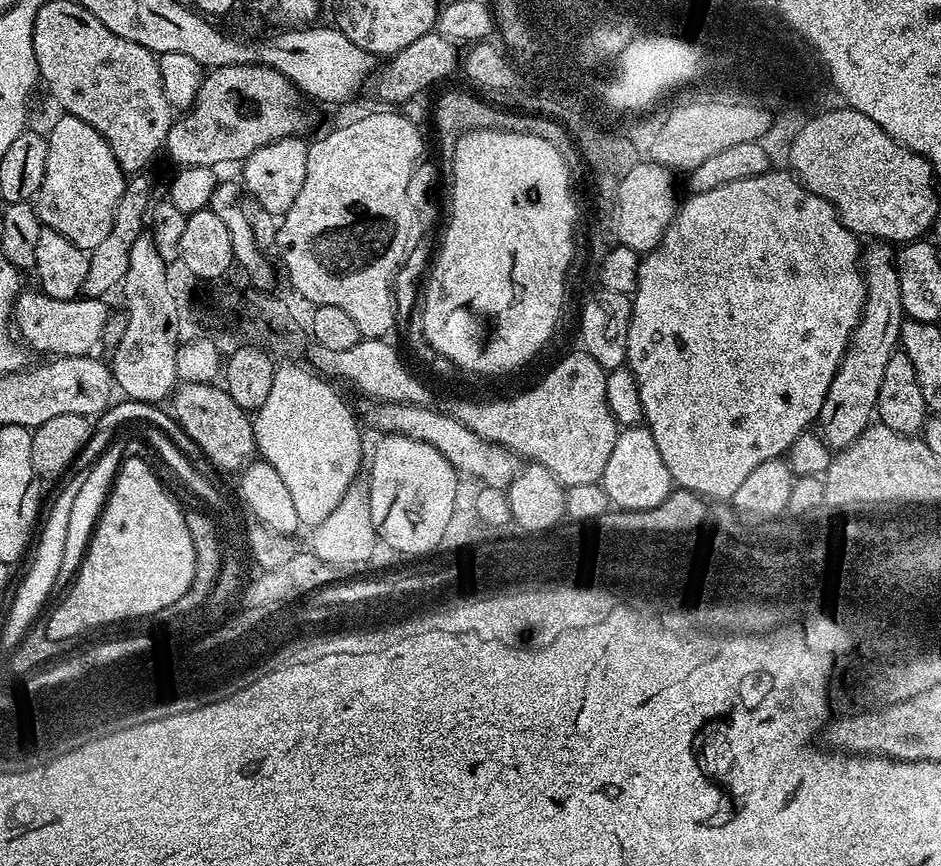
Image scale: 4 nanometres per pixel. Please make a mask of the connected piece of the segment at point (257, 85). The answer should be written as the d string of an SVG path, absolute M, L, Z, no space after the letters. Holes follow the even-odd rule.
M247 64L246 66L222 66L211 69L205 75L202 86L198 90L198 98L192 107L183 113L181 118L173 119L170 134L166 138L163 151L168 152L170 159L176 166L189 168L190 166L206 166L215 169L216 164L232 164L235 160L244 162L248 156L254 154L260 147L276 140L288 137L299 137L308 120L300 112L288 112L296 104L297 89L278 70L263 68L261 64ZM264 108L281 108L284 112L264 112Z

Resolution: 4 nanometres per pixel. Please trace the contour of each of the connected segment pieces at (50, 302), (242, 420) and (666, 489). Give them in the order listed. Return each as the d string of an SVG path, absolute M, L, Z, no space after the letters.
M21 291L15 301L14 328L19 339L33 352L45 352L48 358L58 356L86 356L101 347L103 327L106 326L110 308L100 298L63 300L50 298L46 293Z
M181 383L171 397L170 408L182 430L190 434L194 442L202 448L202 454L212 463L213 469L221 473L236 474L253 463L257 455L252 429L253 417L244 412L242 406L234 402L234 398L230 398L223 386L217 386L215 383Z
M646 426L621 427L617 431L614 450L610 450L610 458L606 461L606 470L600 476L599 483L608 495L609 505L627 511L641 512L647 508L657 508L674 491L670 470L666 470L666 462L662 462L662 454L658 454L658 446L654 446L654 438Z

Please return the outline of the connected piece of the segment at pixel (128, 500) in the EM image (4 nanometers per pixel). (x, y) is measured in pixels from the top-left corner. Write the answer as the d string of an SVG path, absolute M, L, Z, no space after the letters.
M132 460L132 464L124 464L124 472L120 472L120 484L116 484L116 492L107 511L92 531L84 560L75 575L74 588L84 596L75 596L72 590L63 593L64 601L53 610L48 620L48 636L52 640L68 640L87 628L112 624L128 612L140 612L144 618L155 617L152 608L168 604L169 598L187 592L194 577L195 548L185 516L176 512L176 508L172 508L172 500L160 492L160 484L152 480L152 472L148 472L144 464L136 464L136 460Z

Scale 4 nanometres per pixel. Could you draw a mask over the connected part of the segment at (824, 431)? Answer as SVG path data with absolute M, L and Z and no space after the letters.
M872 242L862 252L862 275L864 277L864 309L860 315L860 323L852 331L852 337L848 339L848 349L844 357L840 359L838 370L830 382L830 390L826 390L826 402L822 402L820 415L816 417L815 427L818 435L826 442L831 450L839 450L850 446L873 423L876 416L876 403L878 402L878 390L882 390L882 374L886 374L886 362L897 351L900 343L900 328L906 319L902 306L902 294L898 290L898 274L894 259L894 248L888 242Z

